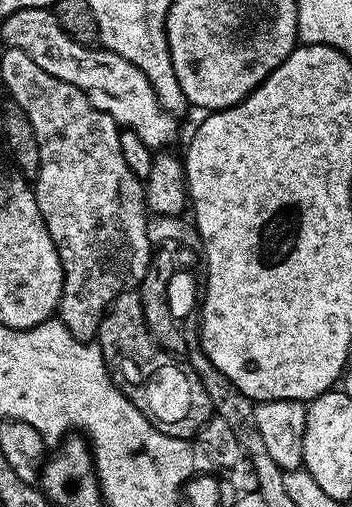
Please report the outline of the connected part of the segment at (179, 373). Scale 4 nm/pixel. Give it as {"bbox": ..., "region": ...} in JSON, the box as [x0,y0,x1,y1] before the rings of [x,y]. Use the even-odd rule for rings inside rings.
{"bbox":[95,292,214,438],"region":[[[140,292],[120,293],[103,315],[95,344],[101,349],[105,366],[113,376],[121,394],[140,409],[159,430],[172,437],[196,438],[197,432],[214,416],[213,404],[207,395],[207,387],[188,361],[168,353],[153,342],[143,319],[143,303]]]}

